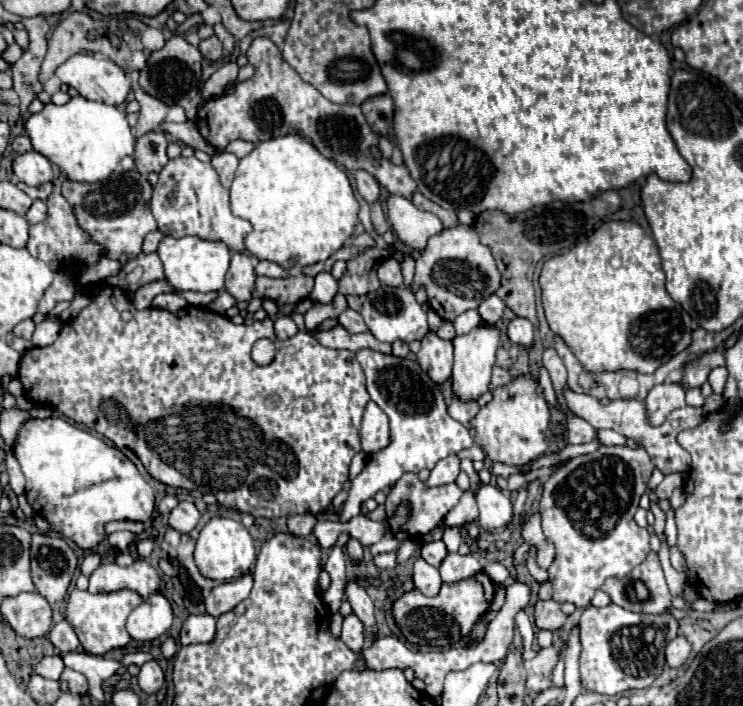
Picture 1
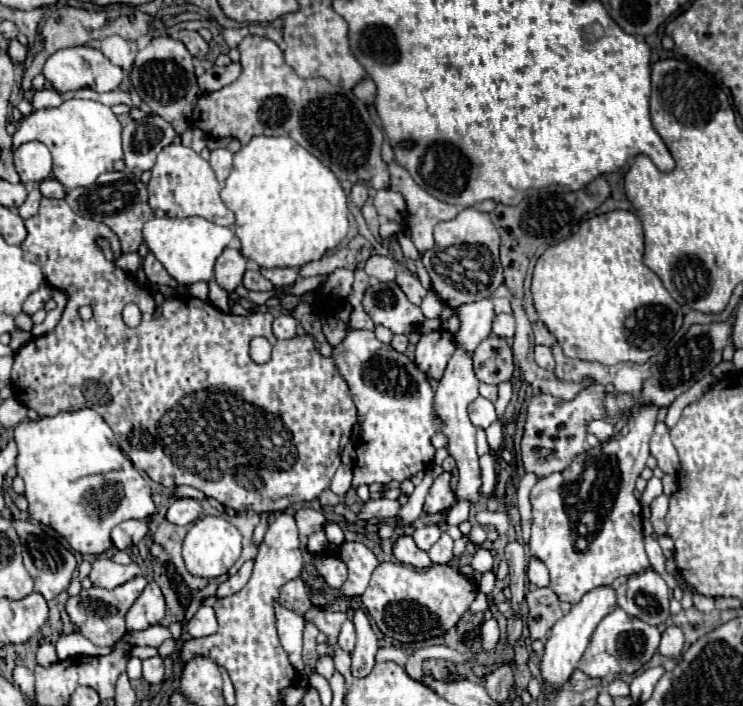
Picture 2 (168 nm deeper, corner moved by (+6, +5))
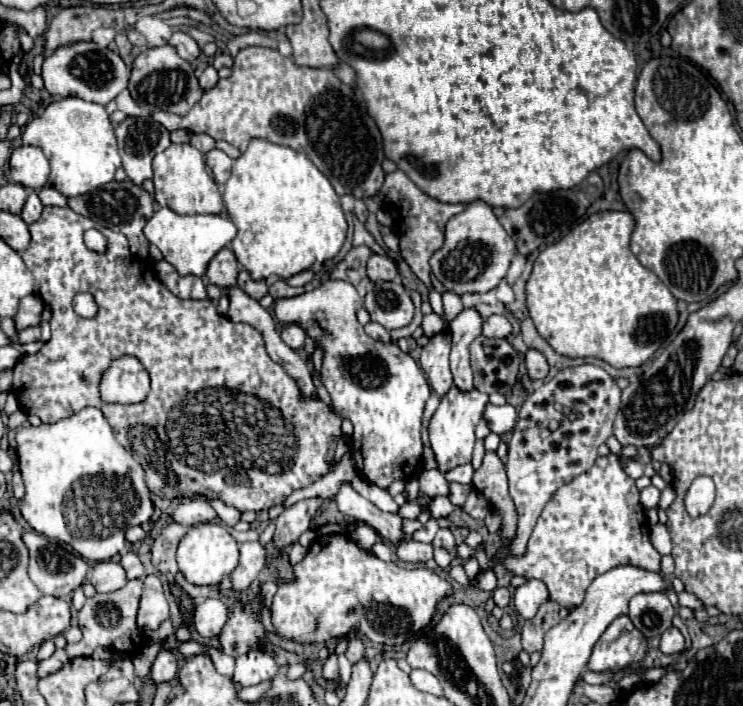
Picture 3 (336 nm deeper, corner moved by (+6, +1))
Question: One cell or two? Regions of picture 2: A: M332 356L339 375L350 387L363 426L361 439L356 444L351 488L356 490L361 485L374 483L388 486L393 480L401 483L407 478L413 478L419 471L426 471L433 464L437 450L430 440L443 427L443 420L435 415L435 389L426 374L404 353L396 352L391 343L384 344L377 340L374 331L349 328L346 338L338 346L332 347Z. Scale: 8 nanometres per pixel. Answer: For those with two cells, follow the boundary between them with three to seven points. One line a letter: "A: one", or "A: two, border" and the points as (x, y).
A: one

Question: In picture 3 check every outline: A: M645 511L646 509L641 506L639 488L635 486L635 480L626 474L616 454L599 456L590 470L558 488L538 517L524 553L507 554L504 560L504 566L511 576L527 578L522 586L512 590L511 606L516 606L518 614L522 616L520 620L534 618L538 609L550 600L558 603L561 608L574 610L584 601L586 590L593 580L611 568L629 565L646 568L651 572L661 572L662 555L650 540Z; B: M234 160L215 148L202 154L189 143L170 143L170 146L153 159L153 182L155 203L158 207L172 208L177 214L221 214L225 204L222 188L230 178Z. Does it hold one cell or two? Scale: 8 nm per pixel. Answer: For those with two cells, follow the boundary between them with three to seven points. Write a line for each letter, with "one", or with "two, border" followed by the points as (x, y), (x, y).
A: two, border (527, 579), (531, 577), (539, 579), (545, 585), (550, 599)
B: two, border (204, 154), (207, 170), (221, 188)

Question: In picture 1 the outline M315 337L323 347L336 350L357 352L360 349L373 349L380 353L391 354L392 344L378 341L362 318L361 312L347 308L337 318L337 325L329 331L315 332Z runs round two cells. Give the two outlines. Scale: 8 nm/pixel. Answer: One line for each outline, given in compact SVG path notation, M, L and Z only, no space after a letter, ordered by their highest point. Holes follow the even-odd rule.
M347 308L342 312L337 318L337 322L339 322L342 327L345 327L350 333L357 334L369 332L361 312L354 311L352 308Z
M339 322L329 331L315 332L315 337L323 347L336 350L348 350L357 352L360 349L373 349L380 353L391 354L392 344L378 341L372 333L350 333Z

